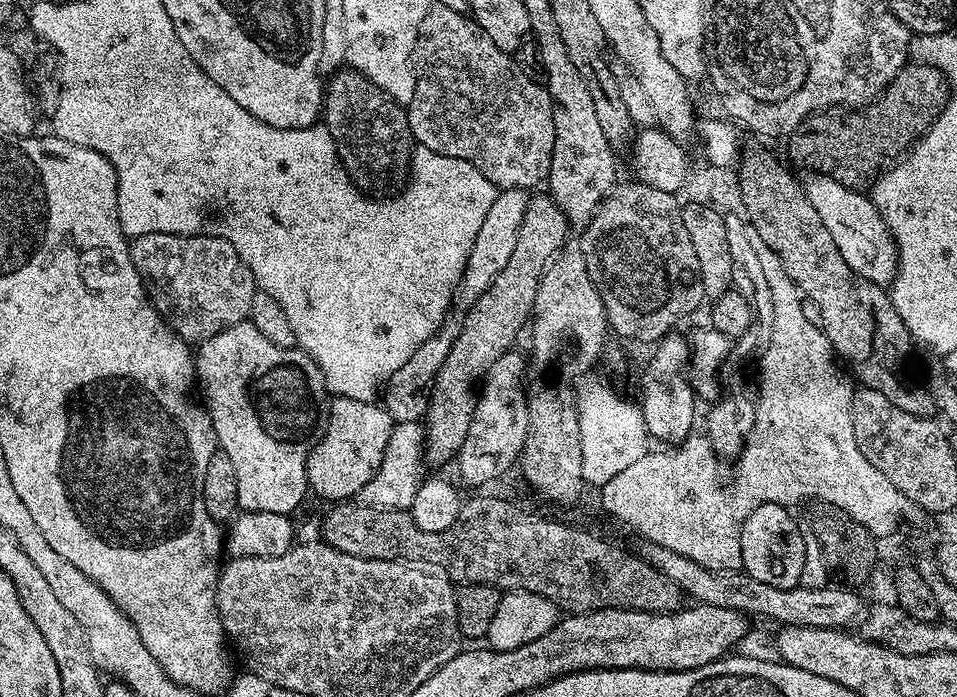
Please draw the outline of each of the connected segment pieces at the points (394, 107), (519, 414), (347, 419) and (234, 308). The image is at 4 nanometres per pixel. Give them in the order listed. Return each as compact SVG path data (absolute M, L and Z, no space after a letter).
M351 66L341 67L339 70L333 71L331 76L332 81L327 81L324 89L322 123L325 128L330 130L330 134L334 138L334 146L340 164L348 171L352 183L365 194L388 194L399 189L408 179L408 164L412 161L414 147L405 105L390 98L390 94L386 94L386 90L374 86L374 82L370 82L370 78L366 78Z
M513 350L502 354L494 366L482 377L483 383L500 384L497 388L479 389L474 418L470 430L460 447L460 455L454 464L460 467L460 476L468 484L488 484L508 471L520 459L520 451L526 442L528 429L528 393L526 391L526 360Z
M335 397L330 404L328 427L320 432L306 462L309 489L327 502L348 502L357 497L382 462L393 423L392 415L384 409L383 403Z
M142 234L131 237L128 253L148 291L148 299L189 345L199 346L214 334L248 320L250 302L258 290L256 279L230 242L203 234Z

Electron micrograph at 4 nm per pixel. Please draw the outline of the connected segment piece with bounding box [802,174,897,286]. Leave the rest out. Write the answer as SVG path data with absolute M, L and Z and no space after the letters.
M819 174L805 175L802 187L806 198L810 198L810 206L818 210L818 218L822 218L826 230L830 230L830 238L834 238L838 254L846 258L846 266L870 282L881 286L891 285L896 276L896 243L871 199L863 191L848 188L834 178Z

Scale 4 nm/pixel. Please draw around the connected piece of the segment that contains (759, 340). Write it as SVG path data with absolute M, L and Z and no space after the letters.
M730 214L724 216L726 243L730 245L732 288L738 294L742 294L742 298L746 298L746 302L754 313L754 319L746 330L746 334L737 336L731 341L728 353L724 355L723 367L727 371L722 376L722 395L715 402L707 405L708 413L705 416L703 413L702 416L702 424L704 420L703 435L707 436L710 446L724 462L735 461L743 452L744 445L756 421L756 406L753 397L751 395L748 397L748 392L744 389L744 380L736 371L752 355L753 359L767 345L772 333L772 319L774 318L774 302L770 298L770 282L766 282L766 273L762 271L758 254L750 247L749 225L739 215L737 216L730 216Z

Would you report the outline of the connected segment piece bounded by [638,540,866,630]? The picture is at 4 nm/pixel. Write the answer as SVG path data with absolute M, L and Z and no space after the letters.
M644 540L638 549L639 555L654 570L666 574L685 593L693 597L693 601L710 606L718 606L726 610L742 612L749 617L765 616L768 620L777 620L777 625L790 628L839 628L847 629L861 619L866 604L860 601L856 592L851 592L851 587L835 588L779 588L766 586L766 582L758 582L746 570L735 572L715 572L706 566L698 566L698 562L690 562L682 554L674 554L674 550L666 550L666 546L658 546L654 542Z

